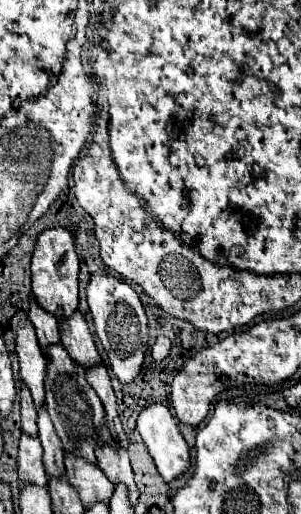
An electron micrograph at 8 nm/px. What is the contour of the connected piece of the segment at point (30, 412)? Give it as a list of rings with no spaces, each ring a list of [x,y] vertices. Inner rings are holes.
[[[25,385],[19,387],[19,401],[21,401],[21,429],[29,435],[37,435],[37,409],[33,405],[31,393]]]

